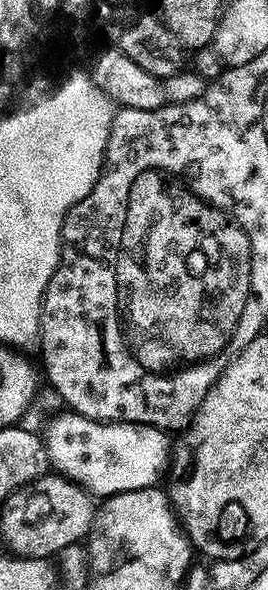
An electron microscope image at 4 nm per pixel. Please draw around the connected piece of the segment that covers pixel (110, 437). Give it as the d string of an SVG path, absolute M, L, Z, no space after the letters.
M65 412L47 430L44 430L51 467L64 478L71 478L78 486L99 499L115 498L124 492L153 490L167 473L172 462L172 438L155 426L134 426L130 422L93 422L73 412Z

